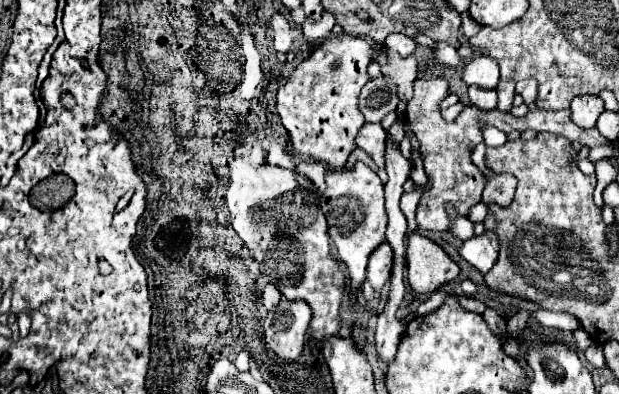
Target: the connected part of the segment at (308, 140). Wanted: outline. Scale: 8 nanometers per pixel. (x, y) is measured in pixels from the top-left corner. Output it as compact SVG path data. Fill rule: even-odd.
M334 35L316 45L308 59L304 59L278 89L278 115L282 125L292 137L296 153L308 155L326 163L330 169L344 169L352 153L354 137L358 135L364 119L358 111L358 95L370 79L366 73L372 61L372 43L356 35Z

